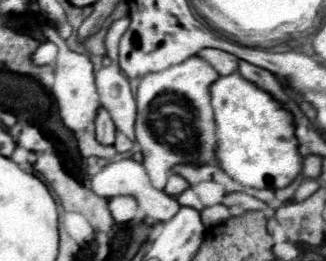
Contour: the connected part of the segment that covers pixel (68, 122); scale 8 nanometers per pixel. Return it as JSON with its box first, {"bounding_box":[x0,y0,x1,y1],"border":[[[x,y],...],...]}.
{"bounding_box":[42,24,100,132],"border":[[[44,24],[42,32],[46,36],[46,40],[54,42],[58,46],[58,58],[56,58],[56,82],[52,88],[53,103],[58,108],[58,114],[64,122],[66,128],[70,128],[72,132],[82,132],[88,130],[98,114],[100,102],[98,102],[98,92],[96,92],[96,84],[94,84],[94,72],[92,72],[92,62],[88,58],[88,54],[78,54],[74,50],[70,50],[66,46],[66,42],[58,36],[56,28]]]}

